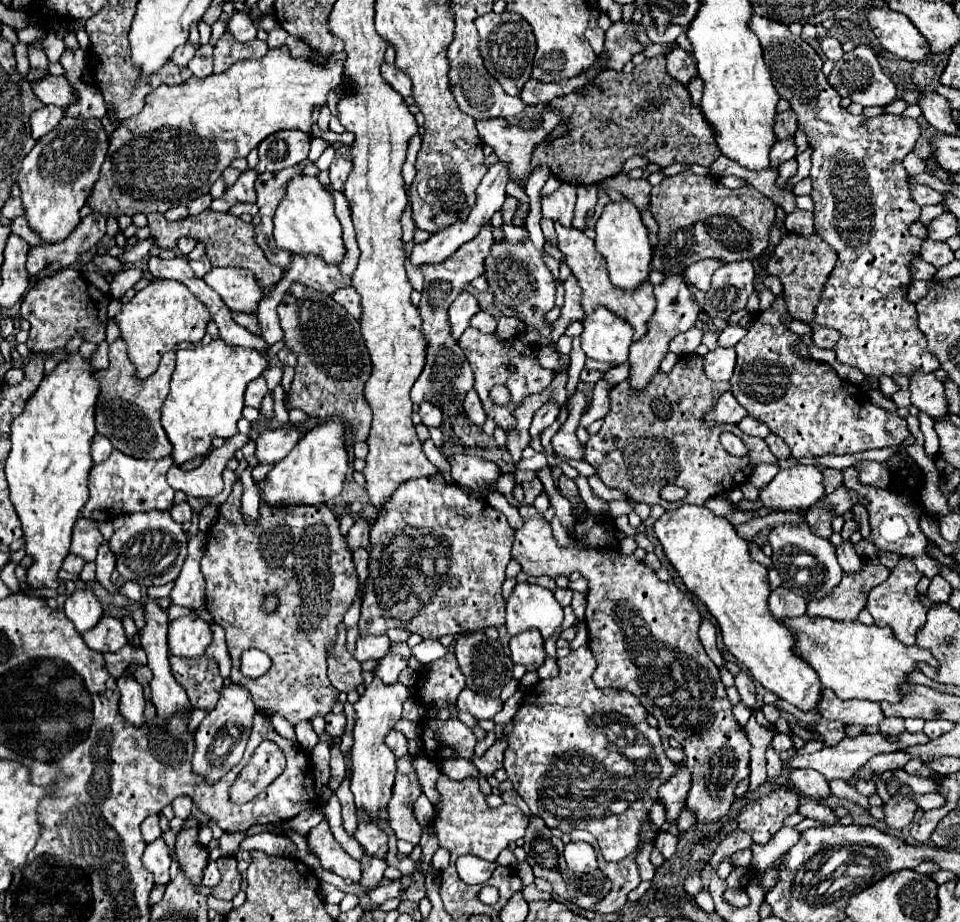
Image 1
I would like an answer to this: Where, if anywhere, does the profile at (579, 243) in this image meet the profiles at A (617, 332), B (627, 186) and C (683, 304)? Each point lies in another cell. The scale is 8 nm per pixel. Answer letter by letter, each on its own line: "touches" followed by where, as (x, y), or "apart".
A: touches (615, 314)
B: apart
C: touches (651, 316)

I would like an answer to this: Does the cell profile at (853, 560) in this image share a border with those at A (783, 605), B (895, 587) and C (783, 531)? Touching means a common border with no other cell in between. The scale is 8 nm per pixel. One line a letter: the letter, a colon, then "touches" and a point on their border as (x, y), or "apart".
A: apart
B: apart
C: touches (837, 560)

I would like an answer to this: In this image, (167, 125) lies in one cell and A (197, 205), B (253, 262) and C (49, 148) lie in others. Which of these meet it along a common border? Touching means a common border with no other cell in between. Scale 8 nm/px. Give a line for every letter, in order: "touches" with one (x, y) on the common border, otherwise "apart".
A: touches (196, 197)
B: touches (156, 212)
C: touches (99, 172)

